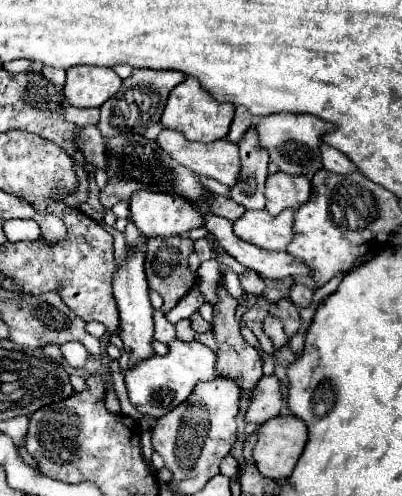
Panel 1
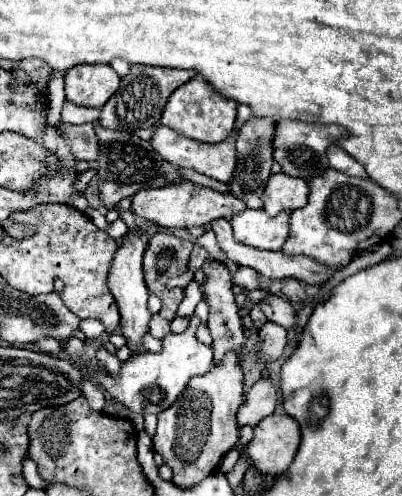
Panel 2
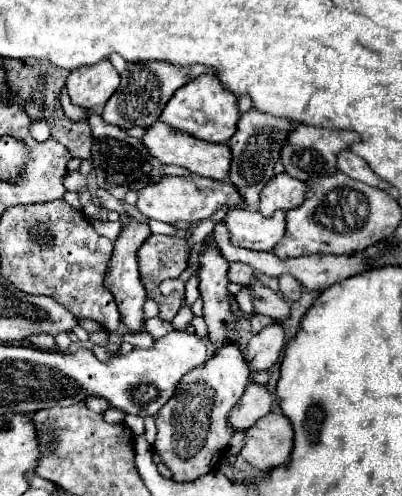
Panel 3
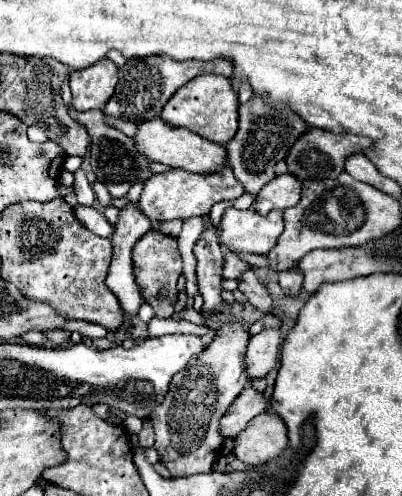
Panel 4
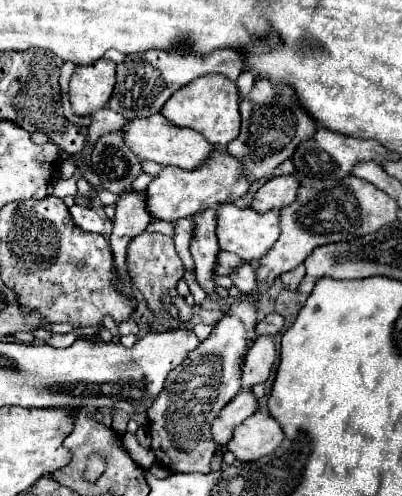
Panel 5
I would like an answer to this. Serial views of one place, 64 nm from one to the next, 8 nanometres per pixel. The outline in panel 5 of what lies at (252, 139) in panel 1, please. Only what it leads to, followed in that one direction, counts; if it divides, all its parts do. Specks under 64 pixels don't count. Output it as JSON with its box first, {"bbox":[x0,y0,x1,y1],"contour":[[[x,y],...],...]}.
{"bbox":[226,80,316,184],"contour":[[[256,80],[252,92],[240,102],[240,116],[240,134],[226,146],[226,150],[240,162],[242,172],[250,184],[270,180],[274,176],[274,168],[290,158],[292,150],[296,150],[296,146],[304,138],[308,140],[316,132],[316,122],[304,116],[304,110],[300,108],[300,104],[296,104],[292,90],[272,88],[272,84],[264,80]]]}

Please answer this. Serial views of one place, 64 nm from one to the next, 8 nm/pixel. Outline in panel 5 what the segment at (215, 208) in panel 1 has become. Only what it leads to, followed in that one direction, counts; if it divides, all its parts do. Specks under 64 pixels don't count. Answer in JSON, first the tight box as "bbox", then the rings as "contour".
{"bbox":[146,150,250,222],"contour":[[[216,150],[216,160],[212,160],[208,168],[198,168],[196,172],[164,166],[160,174],[146,188],[146,208],[154,220],[172,222],[172,220],[180,220],[180,218],[188,218],[198,212],[204,212],[216,204],[224,204],[232,196],[236,200],[244,196],[248,188],[250,184],[248,180],[244,180],[244,176],[240,176],[240,166],[236,164],[236,160],[232,160],[228,152]]]}

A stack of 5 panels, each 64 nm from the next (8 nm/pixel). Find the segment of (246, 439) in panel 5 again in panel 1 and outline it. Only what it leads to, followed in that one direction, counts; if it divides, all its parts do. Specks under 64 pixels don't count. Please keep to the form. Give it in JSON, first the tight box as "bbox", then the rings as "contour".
{"bbox":[254,416,308,480],"contour":[[[276,416],[264,422],[258,428],[258,444],[254,448],[254,462],[260,474],[266,478],[274,478],[274,480],[290,478],[300,454],[304,452],[306,442],[308,442],[308,428],[296,416]]]}

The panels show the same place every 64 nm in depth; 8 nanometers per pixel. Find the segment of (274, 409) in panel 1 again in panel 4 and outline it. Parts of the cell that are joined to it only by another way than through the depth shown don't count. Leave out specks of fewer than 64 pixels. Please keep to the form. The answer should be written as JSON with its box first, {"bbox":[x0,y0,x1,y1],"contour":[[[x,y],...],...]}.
{"bbox":[220,386,270,438],"contour":[[[252,386],[244,388],[242,396],[236,398],[232,408],[228,408],[228,412],[224,414],[220,432],[224,432],[226,438],[236,438],[236,434],[242,432],[252,418],[262,414],[268,408],[268,404],[270,402],[264,398],[262,392],[254,390]]]}

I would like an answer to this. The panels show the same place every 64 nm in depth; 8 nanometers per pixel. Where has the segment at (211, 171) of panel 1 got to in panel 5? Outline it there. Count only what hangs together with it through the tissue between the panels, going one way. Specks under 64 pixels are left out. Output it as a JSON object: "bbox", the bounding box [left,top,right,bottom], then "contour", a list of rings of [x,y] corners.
{"bbox":[124,114,216,170],"contour":[[[162,114],[150,116],[148,120],[130,120],[128,130],[124,132],[126,144],[140,156],[142,160],[152,160],[162,166],[178,166],[184,170],[194,170],[200,168],[216,150],[214,144],[210,144],[204,136],[196,134],[192,128],[180,128],[164,120]]]}

